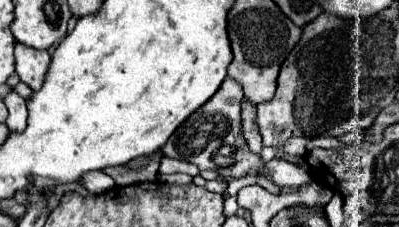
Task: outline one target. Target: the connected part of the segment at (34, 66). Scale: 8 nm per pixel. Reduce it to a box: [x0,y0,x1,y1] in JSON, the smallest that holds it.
[16,44,50,92]

